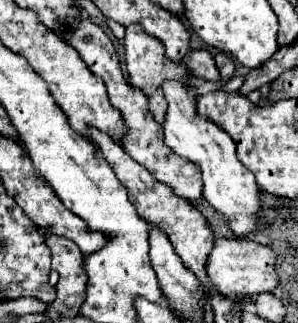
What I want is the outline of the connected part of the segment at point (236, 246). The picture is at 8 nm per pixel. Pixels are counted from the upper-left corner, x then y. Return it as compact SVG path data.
M219 238L209 262L207 262L207 274L211 284L227 296L253 296L261 292L273 292L273 288L279 284L279 276L275 272L275 260L277 254L263 244L251 242L251 240L225 240Z

